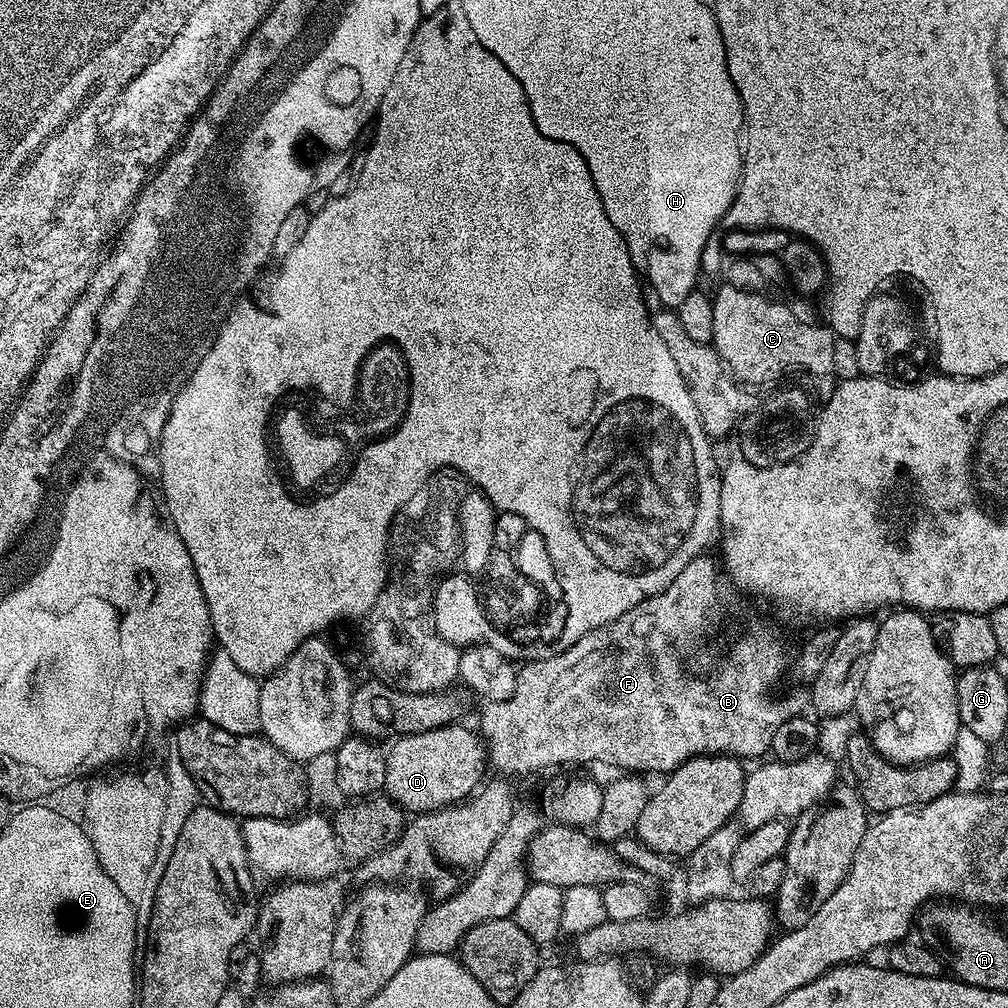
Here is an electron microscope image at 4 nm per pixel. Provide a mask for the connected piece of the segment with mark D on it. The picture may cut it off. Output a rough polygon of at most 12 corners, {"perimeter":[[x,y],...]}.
{"perimeter":[[457,722],[387,749],[384,788],[412,814],[467,801],[486,744]]}

